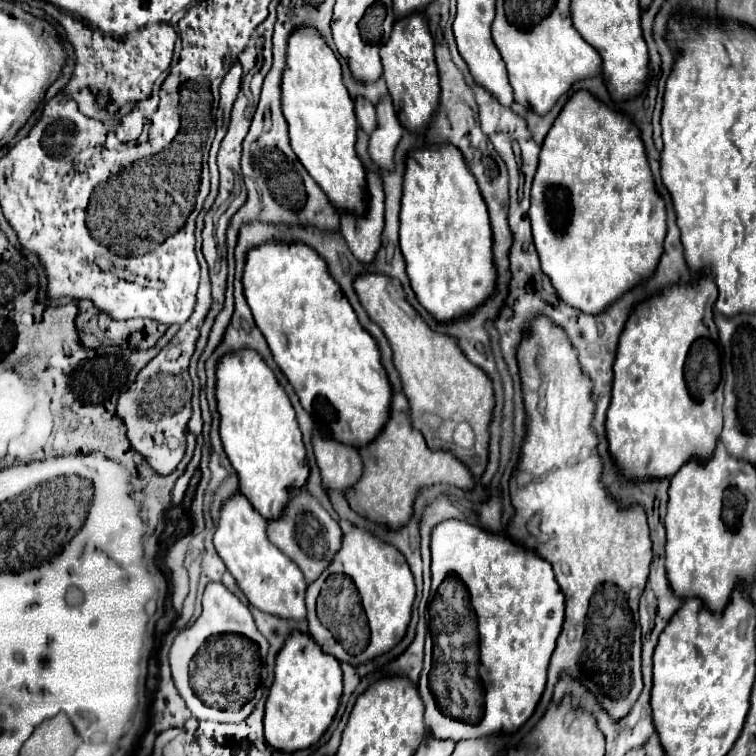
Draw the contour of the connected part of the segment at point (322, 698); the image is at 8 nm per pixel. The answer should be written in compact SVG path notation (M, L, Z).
M289 633L275 657L275 679L265 701L265 739L279 751L293 753L311 747L331 725L343 691L339 661L323 653L309 633Z

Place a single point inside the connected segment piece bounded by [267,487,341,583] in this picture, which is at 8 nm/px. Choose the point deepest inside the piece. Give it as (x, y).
(306, 533)

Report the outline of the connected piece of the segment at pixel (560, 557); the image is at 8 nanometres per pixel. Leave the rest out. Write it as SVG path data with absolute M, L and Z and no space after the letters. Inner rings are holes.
M543 315L533 317L525 331L525 337L517 347L517 363L525 403L525 437L521 443L519 463L513 469L509 481L509 495L515 513L509 521L507 531L515 543L535 549L543 559L551 561L553 569L557 571L557 581L565 593L565 621L549 665L545 699L551 699L553 685L557 683L559 675L569 673L571 677L585 683L585 687L599 699L599 703L611 717L621 719L629 713L631 705L637 701L643 689L641 629L635 623L635 617L653 557L645 509L641 505L621 509L601 483L603 463L597 451L599 437L593 429L593 385L591 377L583 373L575 347L571 345L567 333ZM533 519L539 519L539 533L547 535L549 541L541 543L533 533L527 533L527 523L531 523ZM561 563L569 567L569 575L561 573Z

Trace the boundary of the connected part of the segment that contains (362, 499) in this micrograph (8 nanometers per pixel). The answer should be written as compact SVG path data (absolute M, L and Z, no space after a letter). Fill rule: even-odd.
M393 391L389 421L385 423L385 429L381 429L381 433L367 447L359 447L359 455L363 459L361 481L345 491L353 511L391 529L397 529L411 519L413 499L419 487L429 483L449 483L461 489L473 487L471 471L457 457L447 451L435 451L427 447L423 435L411 427L407 409L401 401L401 391Z

